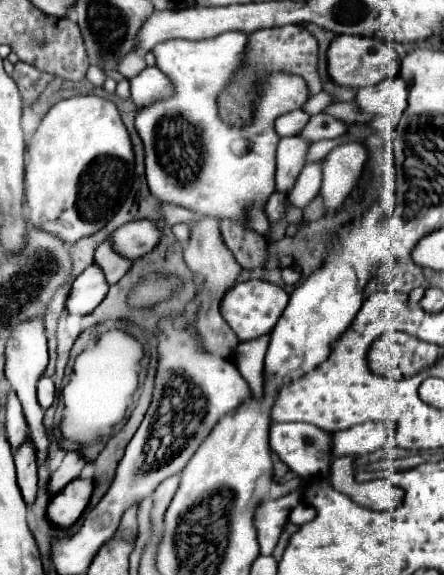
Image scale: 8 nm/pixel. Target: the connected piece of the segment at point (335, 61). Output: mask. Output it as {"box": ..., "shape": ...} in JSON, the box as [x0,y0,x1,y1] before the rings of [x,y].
{"box":[328,35,400,89],"shape":[[[338,35],[328,47],[328,73],[338,85],[360,89],[360,87],[376,85],[386,77],[396,77],[398,71],[400,71],[400,57],[382,39]]]}

